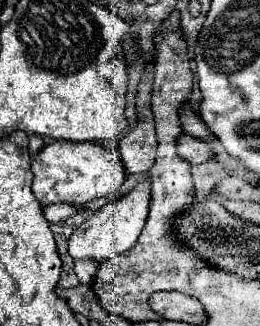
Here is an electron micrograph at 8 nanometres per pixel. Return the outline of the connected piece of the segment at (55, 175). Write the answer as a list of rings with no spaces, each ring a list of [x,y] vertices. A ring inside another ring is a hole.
[[[53,141],[33,155],[33,193],[41,207],[55,203],[83,205],[91,199],[105,197],[119,189],[125,179],[125,167],[117,151],[99,143],[61,143]]]

